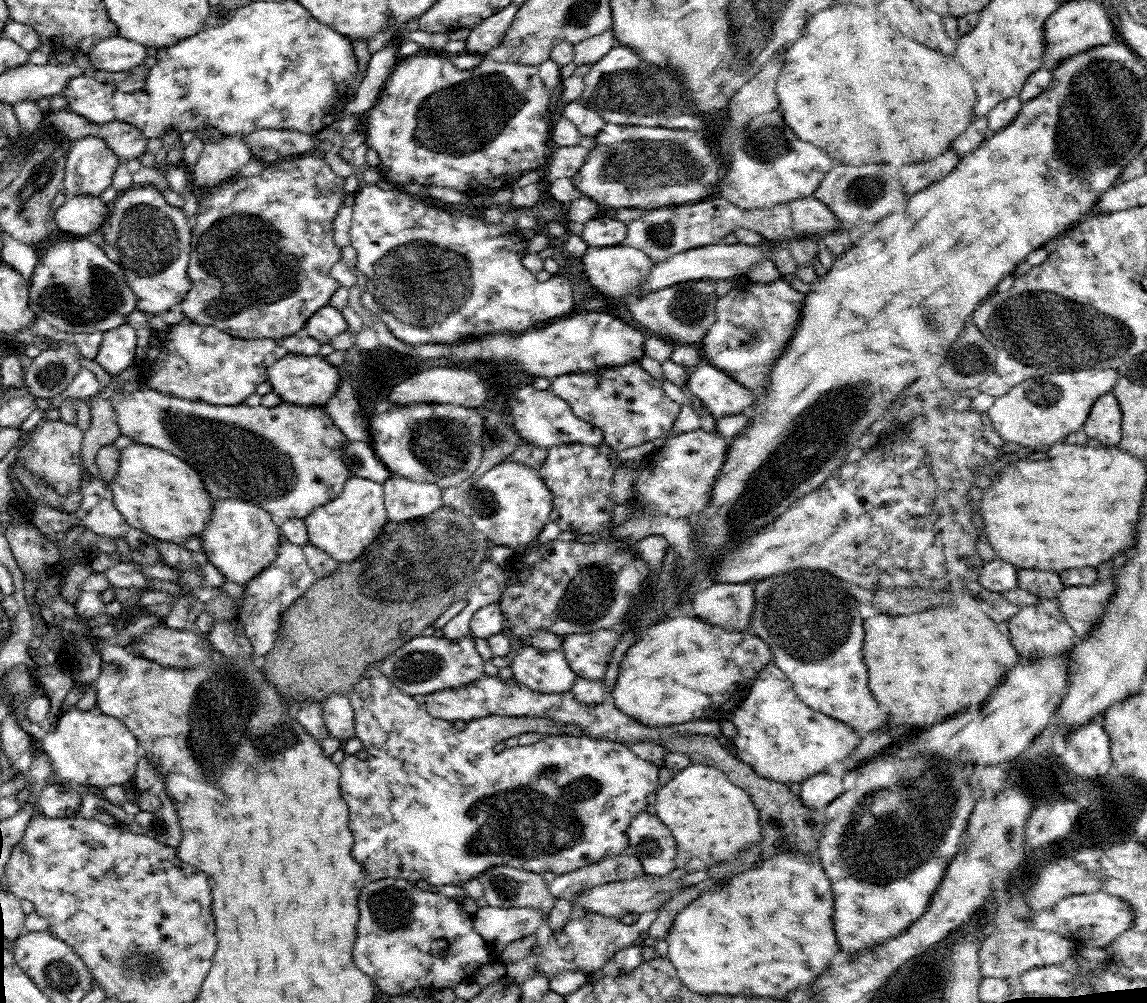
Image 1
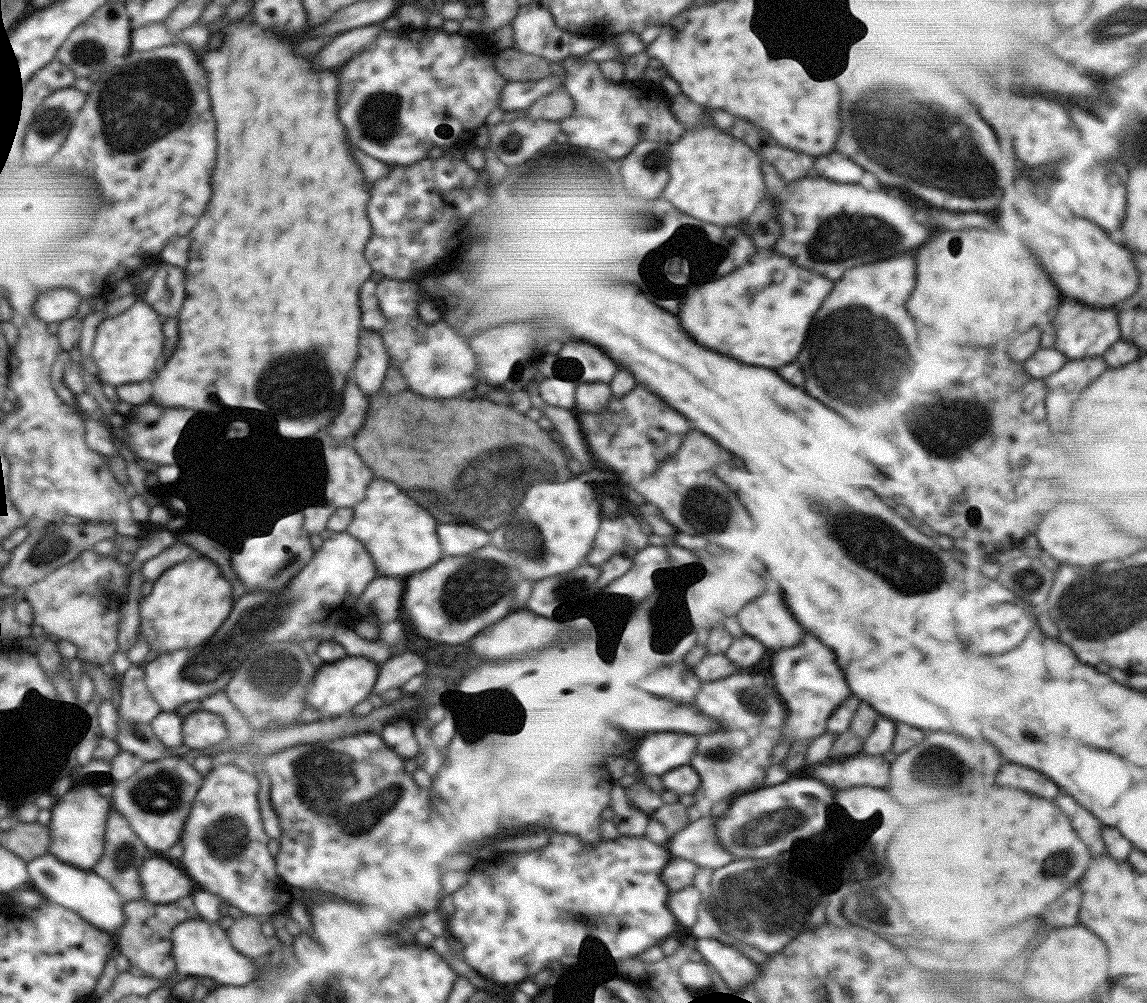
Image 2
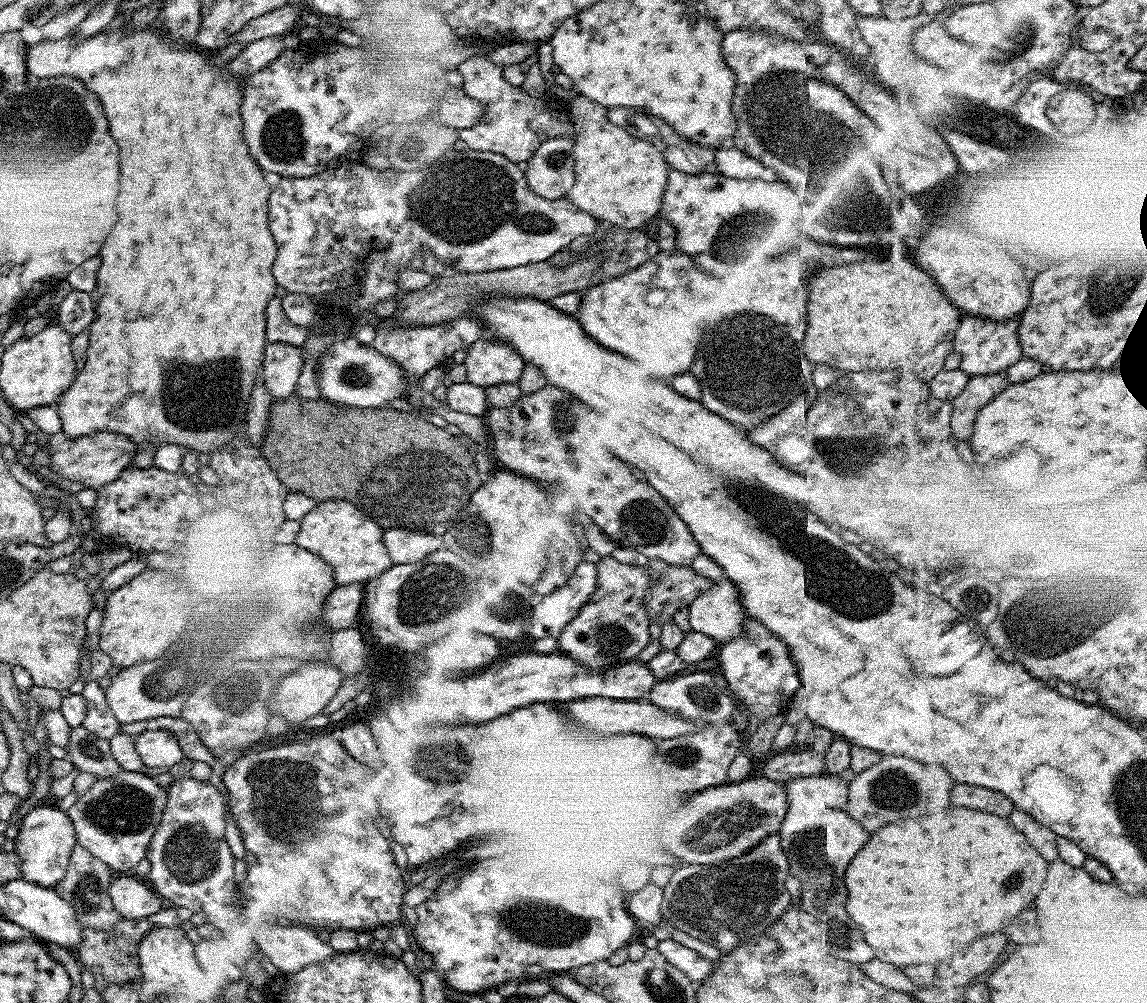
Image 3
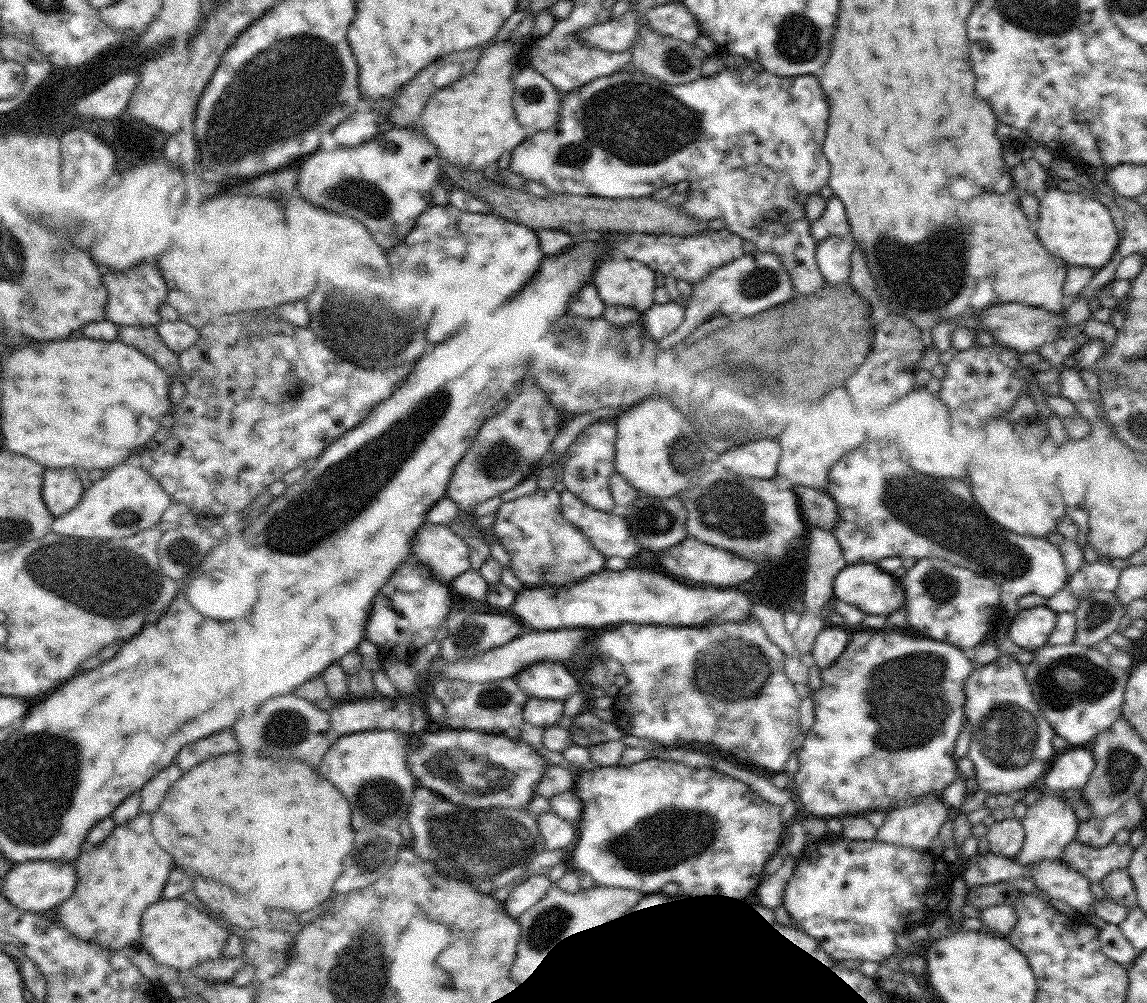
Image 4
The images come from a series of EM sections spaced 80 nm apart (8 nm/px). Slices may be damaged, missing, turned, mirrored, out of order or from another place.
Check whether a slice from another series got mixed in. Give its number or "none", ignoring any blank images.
none

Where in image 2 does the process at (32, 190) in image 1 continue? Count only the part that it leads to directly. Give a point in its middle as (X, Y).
(123, 857)

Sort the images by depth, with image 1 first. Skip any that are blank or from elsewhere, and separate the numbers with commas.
1, 4, 3, 2

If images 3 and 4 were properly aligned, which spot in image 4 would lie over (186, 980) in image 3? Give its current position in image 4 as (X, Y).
(1036, 858)

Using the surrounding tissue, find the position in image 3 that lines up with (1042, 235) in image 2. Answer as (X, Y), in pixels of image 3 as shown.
(945, 259)

